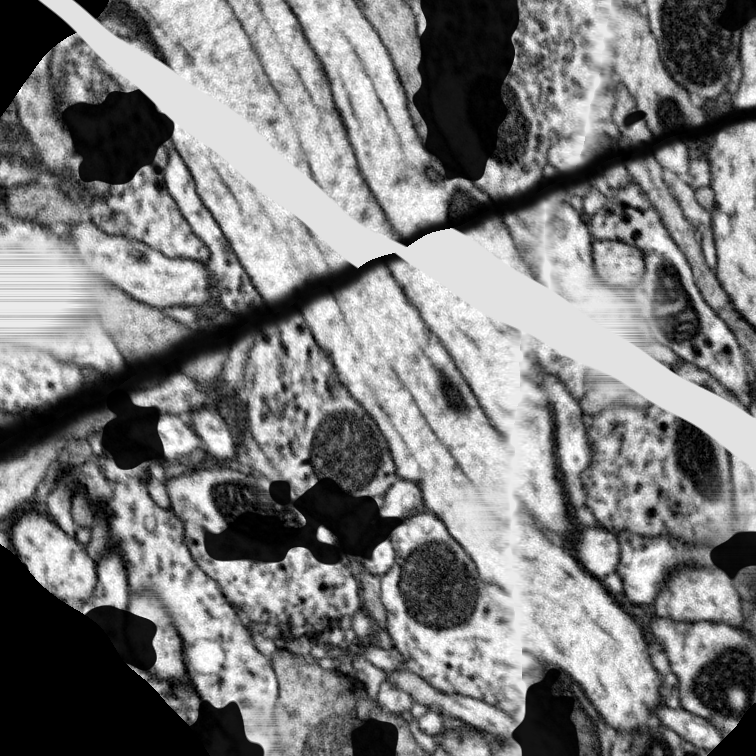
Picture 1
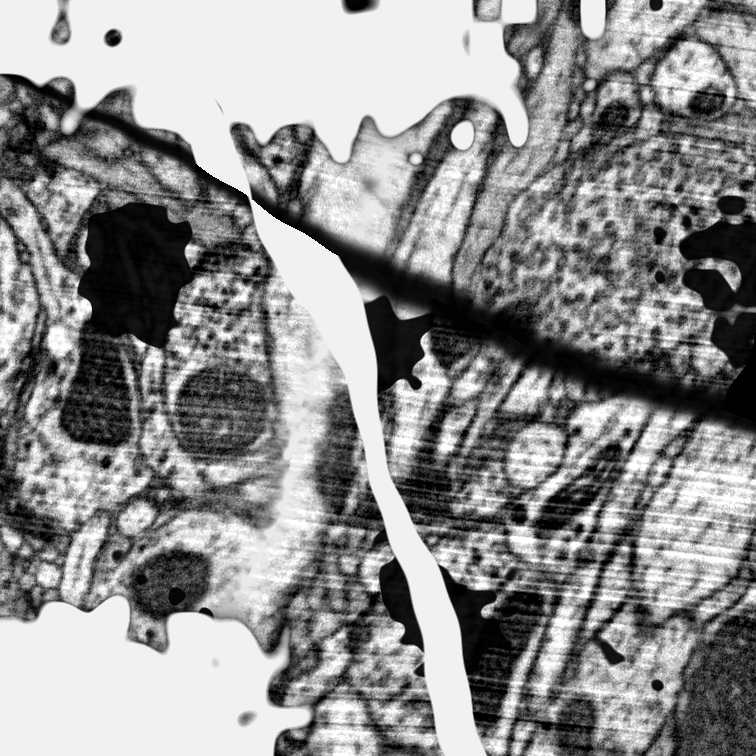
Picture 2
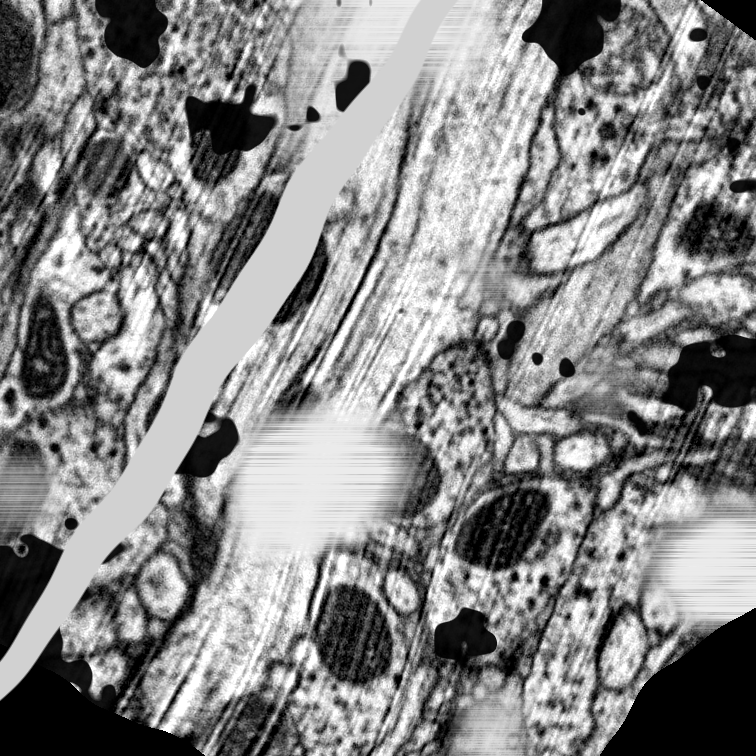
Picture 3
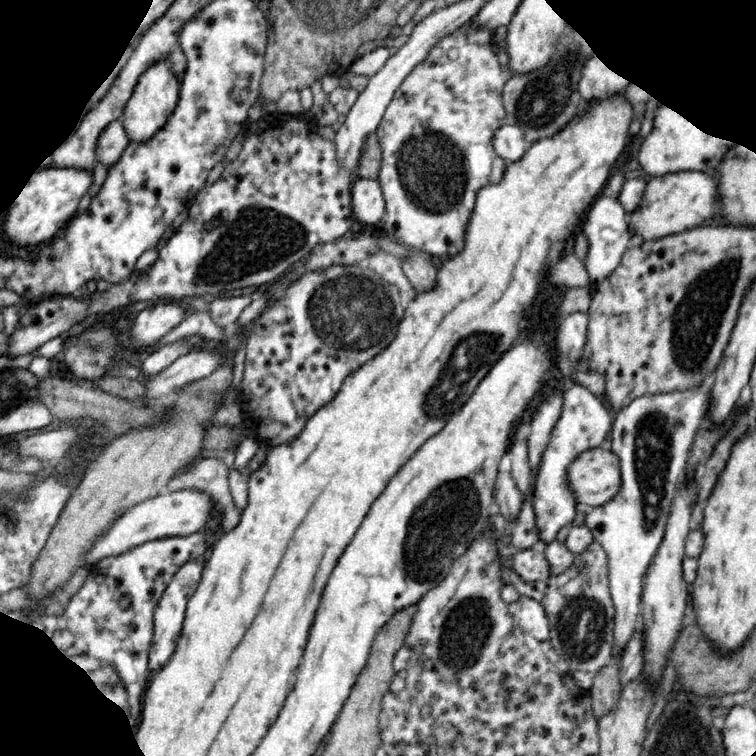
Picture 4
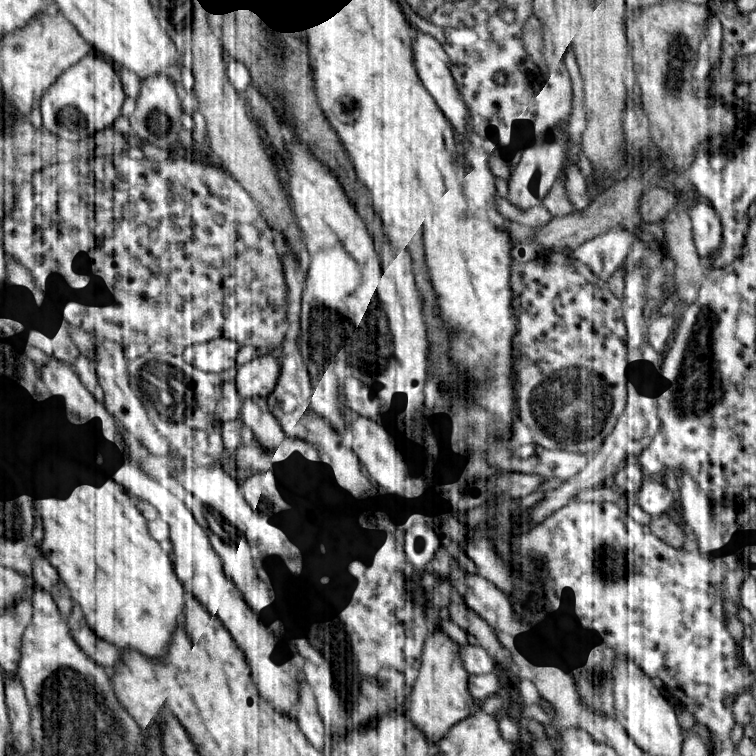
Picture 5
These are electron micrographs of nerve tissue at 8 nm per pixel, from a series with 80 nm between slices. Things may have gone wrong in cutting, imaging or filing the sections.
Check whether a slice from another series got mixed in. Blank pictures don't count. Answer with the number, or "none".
none

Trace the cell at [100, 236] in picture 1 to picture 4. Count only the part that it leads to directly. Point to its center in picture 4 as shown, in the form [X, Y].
[168, 513]

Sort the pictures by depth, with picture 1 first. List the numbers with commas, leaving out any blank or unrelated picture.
1, 3, 4, 2, 5

